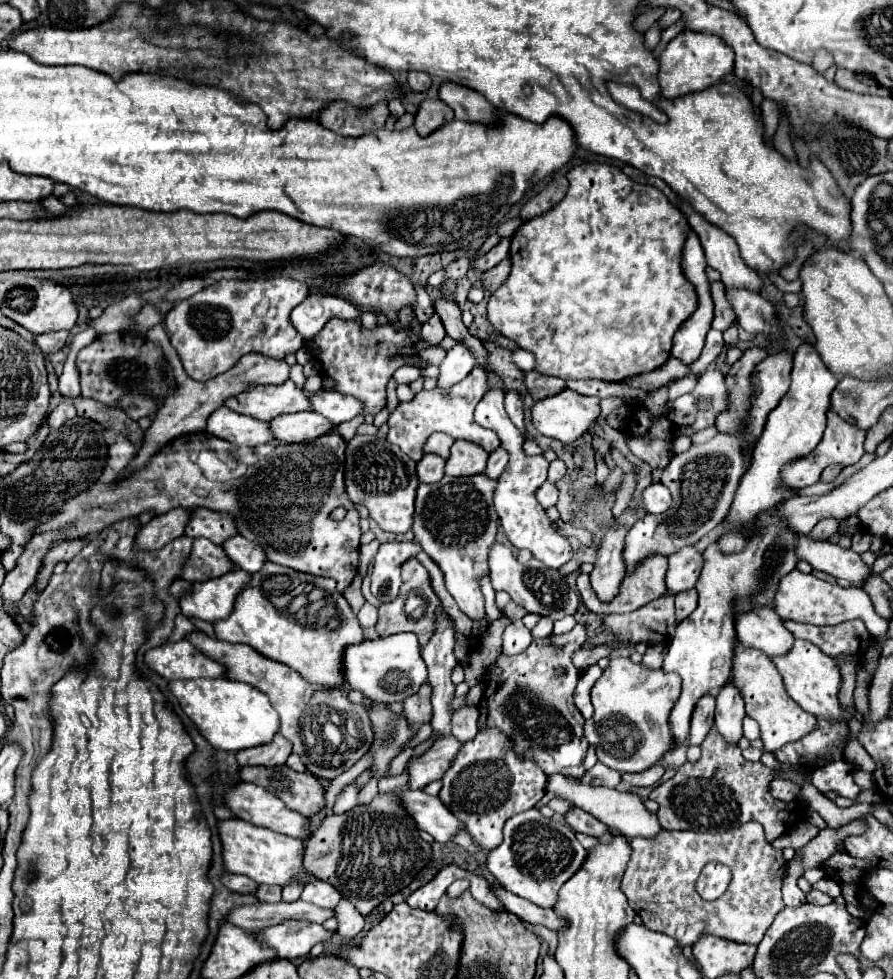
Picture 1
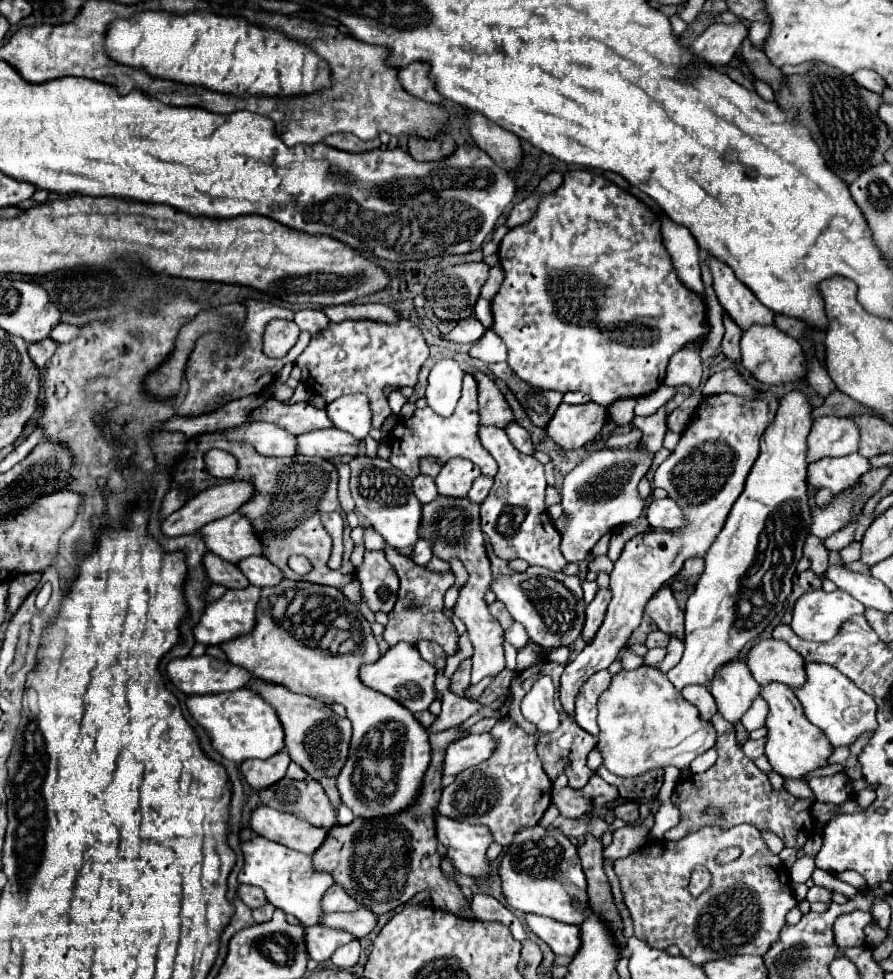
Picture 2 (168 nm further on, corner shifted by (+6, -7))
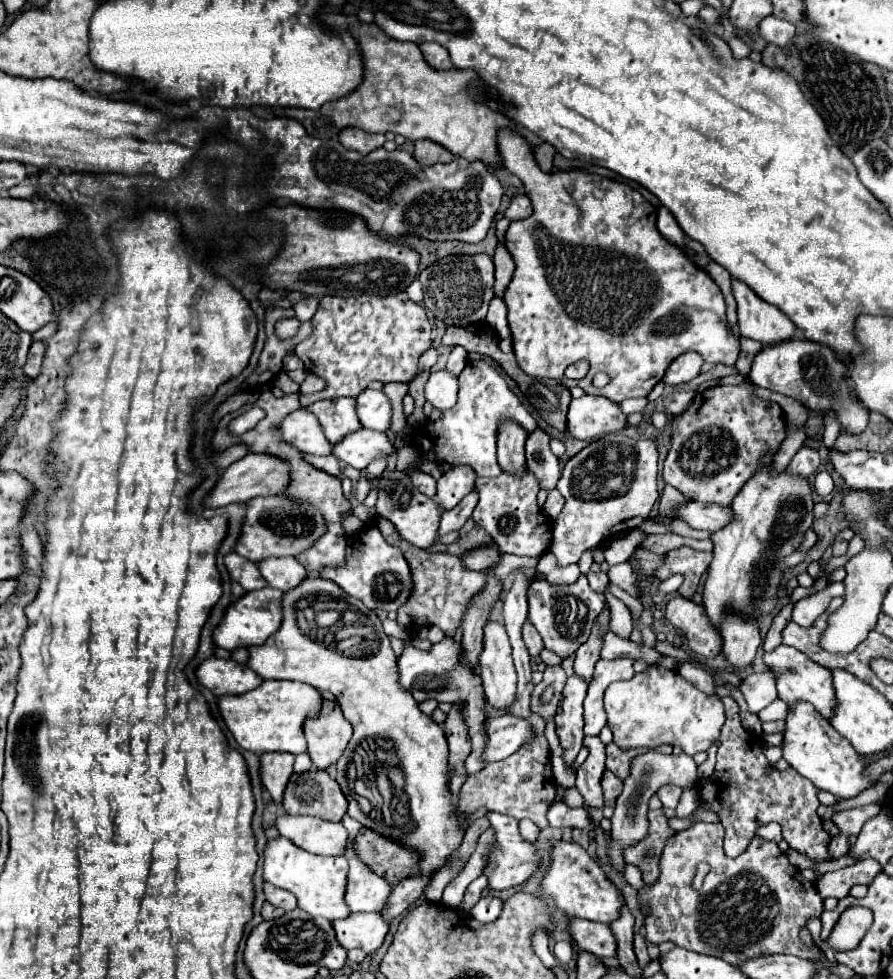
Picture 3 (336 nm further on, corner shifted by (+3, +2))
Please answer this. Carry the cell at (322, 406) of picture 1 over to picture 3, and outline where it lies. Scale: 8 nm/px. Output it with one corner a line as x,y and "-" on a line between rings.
364,390
356,400
356,412
364,428
378,432
386,432
390,428
392,404
382,390

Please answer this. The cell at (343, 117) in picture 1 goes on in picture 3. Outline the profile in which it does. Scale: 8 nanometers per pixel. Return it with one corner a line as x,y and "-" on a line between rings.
344,128
340,132
340,142
344,148
352,148
356,152
370,154
370,152
382,148
386,138
384,138
384,134
368,134
368,132
362,132
360,128

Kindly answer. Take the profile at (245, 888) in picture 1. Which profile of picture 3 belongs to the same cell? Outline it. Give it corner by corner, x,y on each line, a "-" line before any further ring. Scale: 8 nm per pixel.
268,882
264,884
264,894
266,894
266,900
268,900
270,904
274,904
274,906
278,906
278,908
286,910
286,912
290,912
290,910
294,910
294,908
298,906
298,902
296,902
296,896
294,896
294,894
290,894
288,890
276,888
276,886
268,884

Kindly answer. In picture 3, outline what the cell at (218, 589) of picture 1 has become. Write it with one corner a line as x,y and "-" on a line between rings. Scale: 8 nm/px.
262,588
244,594
234,606
228,608
224,620
214,630
214,642
224,650
236,650
236,648
250,648
264,644
270,634
274,634
282,626
282,596
284,592
278,592
278,588

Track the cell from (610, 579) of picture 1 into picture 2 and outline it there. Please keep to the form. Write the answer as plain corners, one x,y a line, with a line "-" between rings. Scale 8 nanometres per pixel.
599,587
595,599
585,609
585,627
583,627
585,641
591,641
591,637
595,637
599,625
603,623
609,601
611,601
611,591
605,589
605,587

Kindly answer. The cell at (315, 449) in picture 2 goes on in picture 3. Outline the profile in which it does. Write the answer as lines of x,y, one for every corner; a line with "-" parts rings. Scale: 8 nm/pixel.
366,428
346,436
340,444
334,446
334,456
356,470
366,470
372,460
386,460
392,452
394,446
384,432
374,432

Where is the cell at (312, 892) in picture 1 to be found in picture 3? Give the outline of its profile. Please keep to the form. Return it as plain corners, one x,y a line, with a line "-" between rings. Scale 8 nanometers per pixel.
348,854
350,872
346,886
346,904
352,912
382,912
392,892
392,886
374,874
358,854

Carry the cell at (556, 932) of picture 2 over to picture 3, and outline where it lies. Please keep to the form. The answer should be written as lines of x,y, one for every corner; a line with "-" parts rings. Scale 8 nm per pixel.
572,918
570,920
570,934
582,950
592,952
600,958
612,958
616,952
616,940
614,940
614,934
610,932
608,924

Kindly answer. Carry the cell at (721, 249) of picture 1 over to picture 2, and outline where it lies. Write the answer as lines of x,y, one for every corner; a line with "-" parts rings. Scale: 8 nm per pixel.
709,255
705,257
705,265
711,269
713,287
715,287
719,303
741,329
745,329
753,323
761,323
761,325
773,323
773,311
767,309
747,289
747,285
743,285
735,277
731,267
723,265
723,261
719,261
717,257
709,257

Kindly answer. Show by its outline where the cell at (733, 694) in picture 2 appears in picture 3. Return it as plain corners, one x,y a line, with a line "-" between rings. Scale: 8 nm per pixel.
726,616
726,624
722,624
720,634
724,638
722,656
734,668
748,666
762,644
756,620
738,620
738,616

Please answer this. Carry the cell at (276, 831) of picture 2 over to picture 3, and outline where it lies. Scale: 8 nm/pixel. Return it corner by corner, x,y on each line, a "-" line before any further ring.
286,814
276,820
276,828
280,830
280,836
312,854
342,856
348,848
348,832
340,822

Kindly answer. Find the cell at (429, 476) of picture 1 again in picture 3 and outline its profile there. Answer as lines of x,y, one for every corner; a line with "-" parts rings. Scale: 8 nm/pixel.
414,470
414,472
410,472
410,478
412,478
412,484
414,484
424,496
428,496
428,498
434,498
434,496
436,496
436,480
434,480
432,476
428,476
428,474
420,472
420,470

